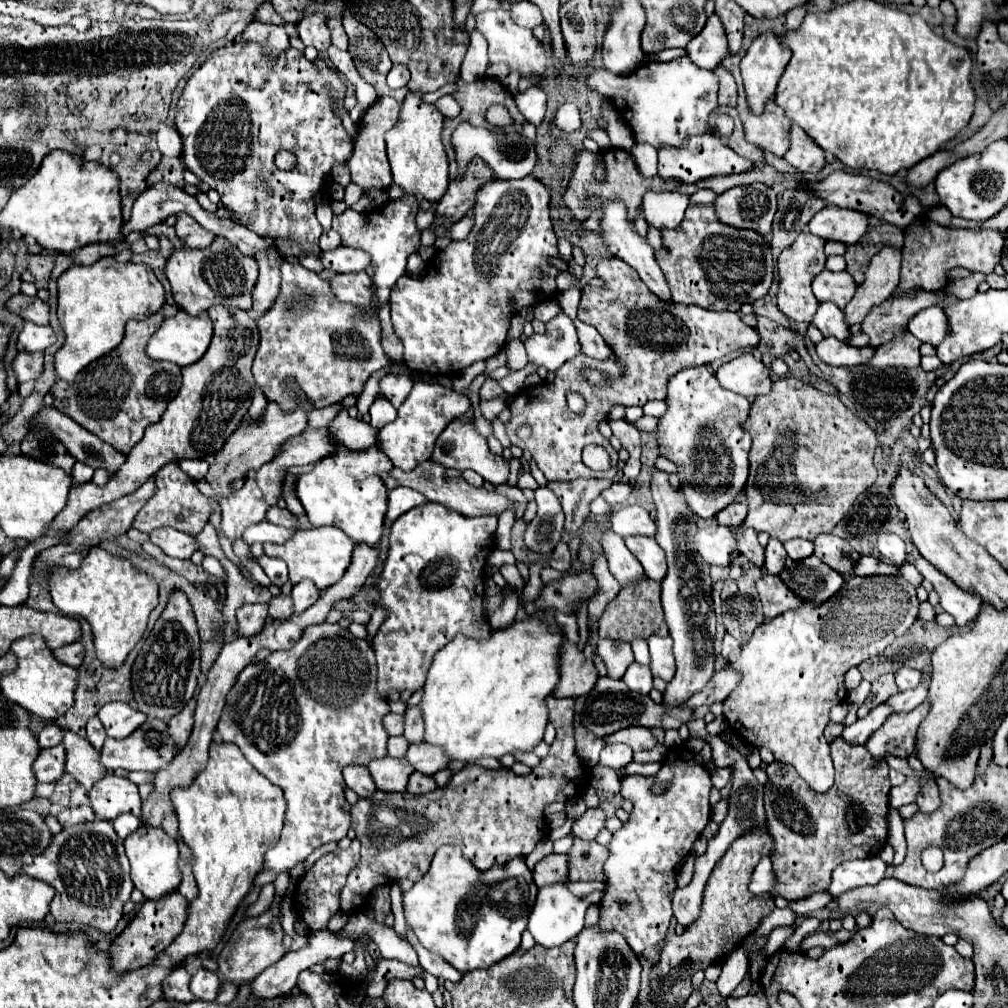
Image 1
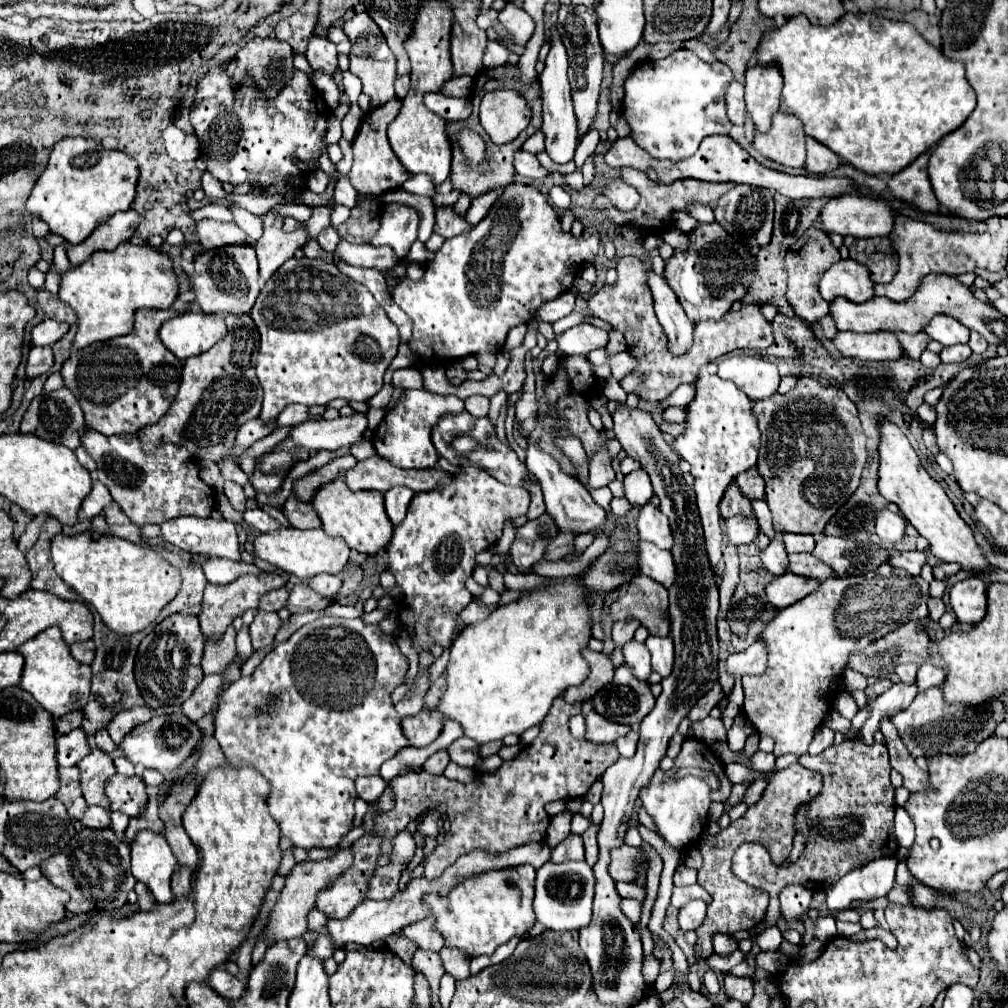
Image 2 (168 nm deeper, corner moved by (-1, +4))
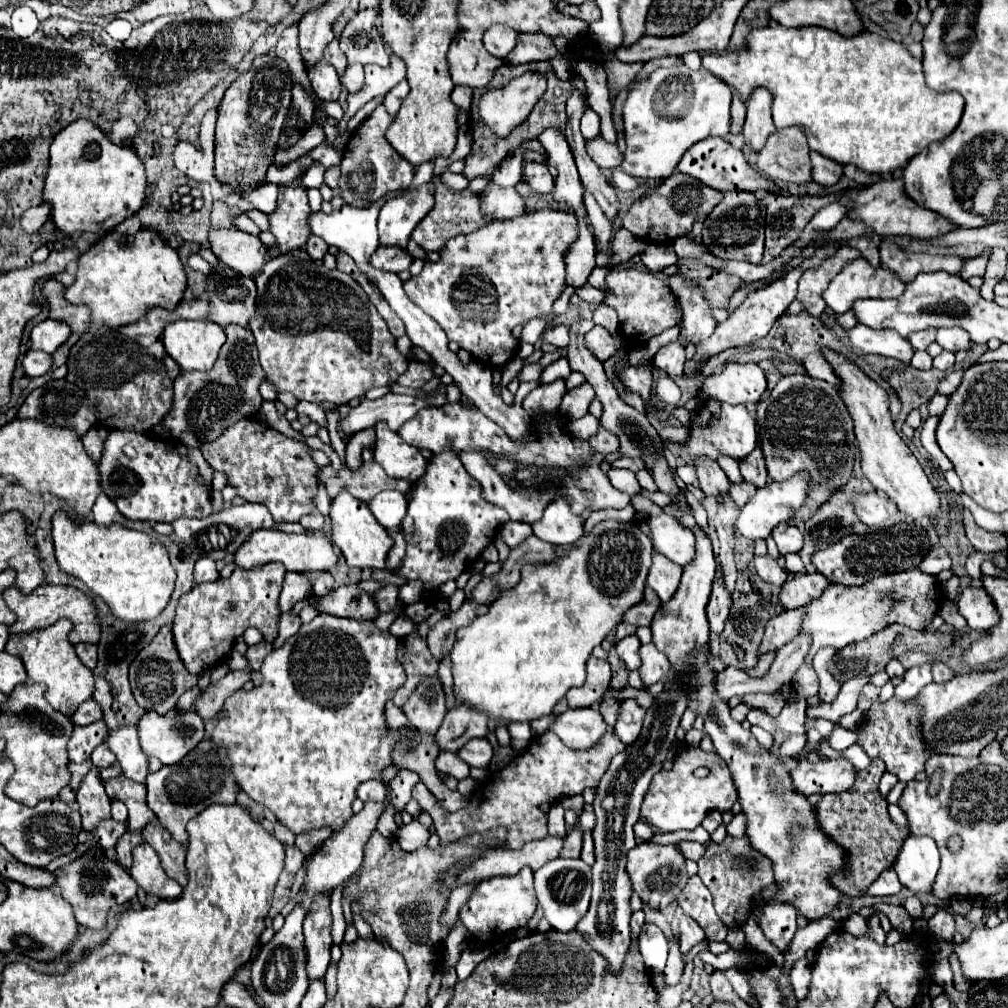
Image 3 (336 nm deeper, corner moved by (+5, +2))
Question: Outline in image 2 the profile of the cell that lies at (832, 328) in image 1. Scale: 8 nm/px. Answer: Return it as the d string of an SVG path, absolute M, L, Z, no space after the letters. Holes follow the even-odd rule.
M926 276L922 280L922 284L918 286L916 294L906 300L906 302L892 302L888 298L880 298L874 296L872 300L866 300L862 304L854 304L850 300L844 298L836 298L830 302L830 312L828 316L834 320L836 328L840 332L876 332L876 330L904 330L904 332L920 332L922 326L938 312L944 312L948 316L954 316L958 322L962 322L964 326L980 332L988 342L1000 344L1002 340L988 328L988 322L992 320L1000 320L1002 316L988 304L988 302L980 302L974 298L972 290L962 286L960 282L956 282L954 276Z

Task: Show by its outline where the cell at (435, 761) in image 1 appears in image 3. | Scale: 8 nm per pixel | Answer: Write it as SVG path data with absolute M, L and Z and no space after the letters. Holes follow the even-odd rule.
M472 738L468 744L464 744L464 748L458 752L458 756L468 764L468 766L476 766L476 768L486 768L492 760L492 746L486 738Z

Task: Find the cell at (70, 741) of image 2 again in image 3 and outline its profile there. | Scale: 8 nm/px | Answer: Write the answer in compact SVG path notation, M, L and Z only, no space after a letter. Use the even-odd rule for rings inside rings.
M100 720L100 722L94 722L94 724L88 724L88 726L78 726L68 742L68 756L70 756L70 762L82 762L82 760L88 760L92 750L102 744L108 736L108 728L106 724Z

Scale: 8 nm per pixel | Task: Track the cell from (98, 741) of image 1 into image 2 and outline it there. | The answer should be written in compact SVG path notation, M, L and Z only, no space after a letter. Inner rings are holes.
M104 728L100 732L96 732L96 746L102 748L104 752L108 752L108 754L112 754L116 750L116 744L112 742L112 738L108 736L108 732Z

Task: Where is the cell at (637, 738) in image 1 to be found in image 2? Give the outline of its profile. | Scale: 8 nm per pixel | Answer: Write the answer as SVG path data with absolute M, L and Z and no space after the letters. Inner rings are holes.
M594 710L588 712L588 716L586 716L586 740L590 740L590 742L596 742L596 744L614 742L618 736L626 736L628 732L632 732L630 726L612 724L612 722L604 720L600 714L596 714Z

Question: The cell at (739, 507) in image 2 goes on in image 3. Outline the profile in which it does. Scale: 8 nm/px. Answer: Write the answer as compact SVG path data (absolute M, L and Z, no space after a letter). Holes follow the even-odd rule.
M698 458L696 462L696 472L698 472L698 482L704 494L720 496L730 490L730 480L722 472L722 468L712 460L712 458Z

